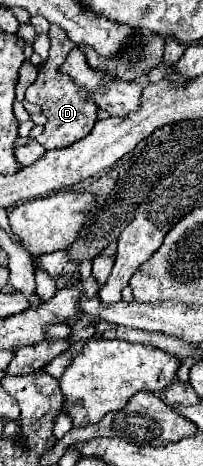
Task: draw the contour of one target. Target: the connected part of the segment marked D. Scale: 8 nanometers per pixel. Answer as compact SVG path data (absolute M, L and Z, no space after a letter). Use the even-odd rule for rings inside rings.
M51 26L49 28L49 40L51 40L51 50L49 50L49 60L43 66L43 70L37 76L37 82L31 84L25 92L25 100L41 106L43 114L47 116L47 124L41 132L41 136L35 138L35 142L39 142L43 148L51 150L51 148L65 148L71 146L73 142L81 140L83 136L89 134L89 130L93 128L95 120L97 120L97 106L85 96L85 92L81 92L81 88L77 88L69 76L59 74L59 66L65 62L65 56L73 50L73 42L65 36L65 32L61 32L61 28Z

